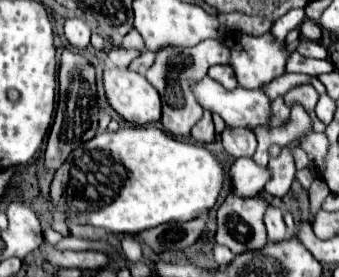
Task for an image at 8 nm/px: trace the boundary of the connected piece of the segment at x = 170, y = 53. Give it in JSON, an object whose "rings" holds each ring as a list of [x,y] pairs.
{"rings":[[[206,39],[188,48],[162,48],[156,54],[156,62],[146,72],[146,80],[158,90],[162,98],[162,126],[172,136],[188,136],[192,126],[202,116],[202,106],[196,102],[196,98],[190,92],[190,80],[200,80],[212,64],[229,64],[230,51],[224,48],[224,44],[215,39]]]}

